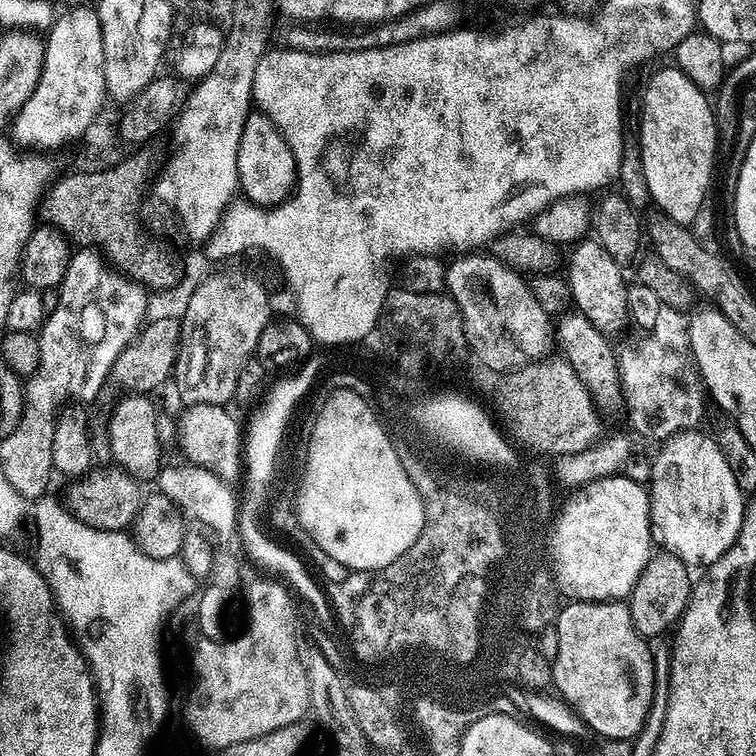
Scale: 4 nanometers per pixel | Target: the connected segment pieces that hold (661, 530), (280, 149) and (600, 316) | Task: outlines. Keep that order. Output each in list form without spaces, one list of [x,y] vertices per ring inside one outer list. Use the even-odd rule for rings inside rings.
[[[689,430],[665,441],[663,449],[651,461],[648,481],[653,541],[692,568],[713,564],[732,547],[741,532],[746,507],[746,496],[740,490],[717,439],[702,433]]]
[[[252,110],[248,113],[246,124],[242,126],[242,138],[238,146],[238,188],[249,205],[262,208],[272,208],[281,204],[292,195],[296,187],[296,159],[290,150],[287,140],[274,126],[274,122],[261,110]]]
[[[585,238],[571,249],[568,256],[568,290],[571,303],[575,311],[581,312],[597,330],[610,334],[614,328],[626,322],[628,307],[626,294],[628,293],[626,279],[620,273],[621,261],[616,260],[595,238]]]

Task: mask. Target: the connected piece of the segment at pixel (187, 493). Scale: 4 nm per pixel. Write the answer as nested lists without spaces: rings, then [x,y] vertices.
[[[165,465],[160,470],[156,478],[159,493],[179,506],[185,521],[191,527],[210,535],[219,545],[227,545],[228,541],[232,538],[234,540],[237,535],[239,501],[231,490],[233,487],[199,465],[185,465]]]

